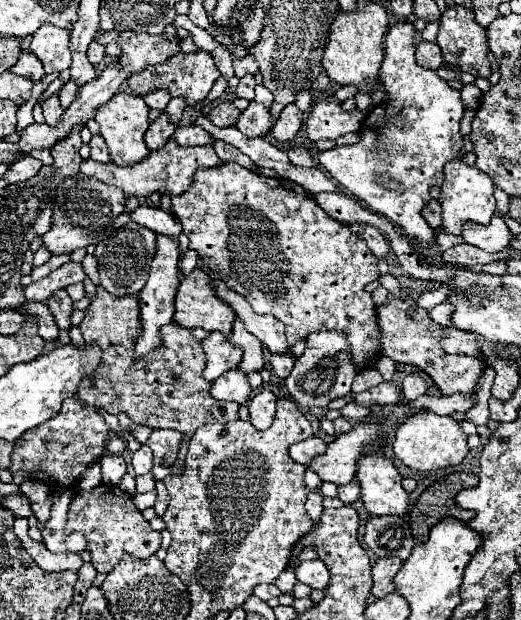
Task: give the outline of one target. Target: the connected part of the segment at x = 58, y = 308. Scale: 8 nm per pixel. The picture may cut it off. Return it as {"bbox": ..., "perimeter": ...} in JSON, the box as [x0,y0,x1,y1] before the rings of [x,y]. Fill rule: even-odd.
{"bbox":[47,289,73,329],"perimeter":[[[59,289],[57,293],[51,295],[51,299],[47,301],[47,307],[51,309],[53,317],[55,317],[55,323],[59,329],[69,329],[69,317],[71,317],[71,311],[73,311],[73,301],[67,297],[67,291],[65,289]]]}

